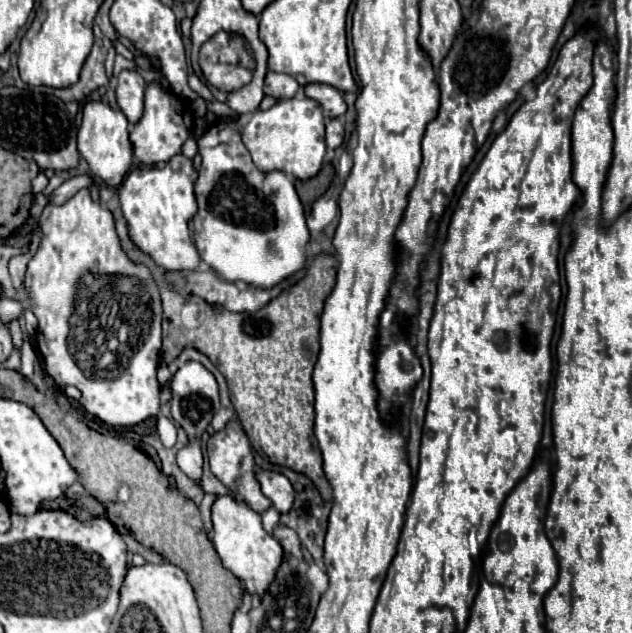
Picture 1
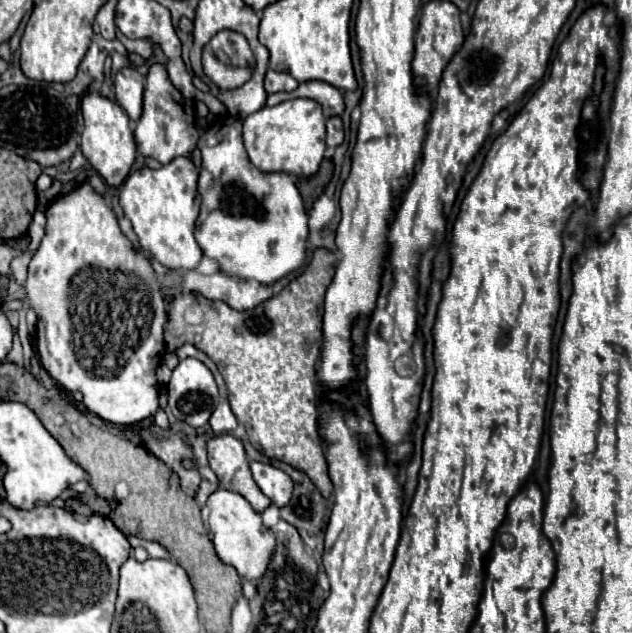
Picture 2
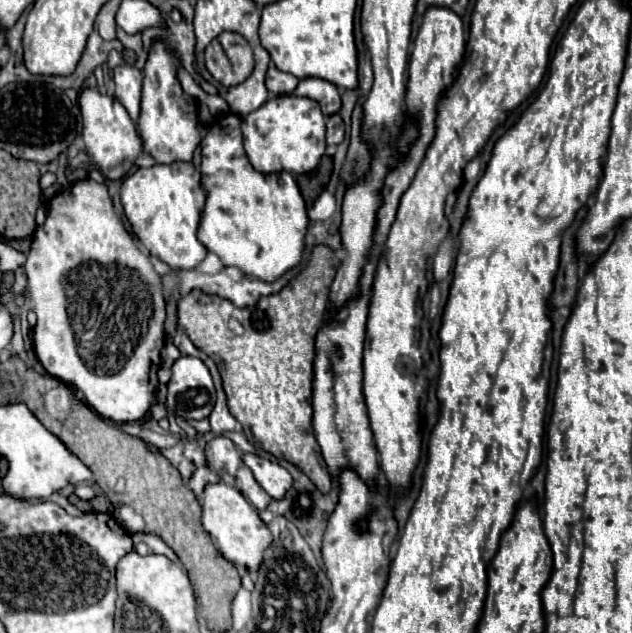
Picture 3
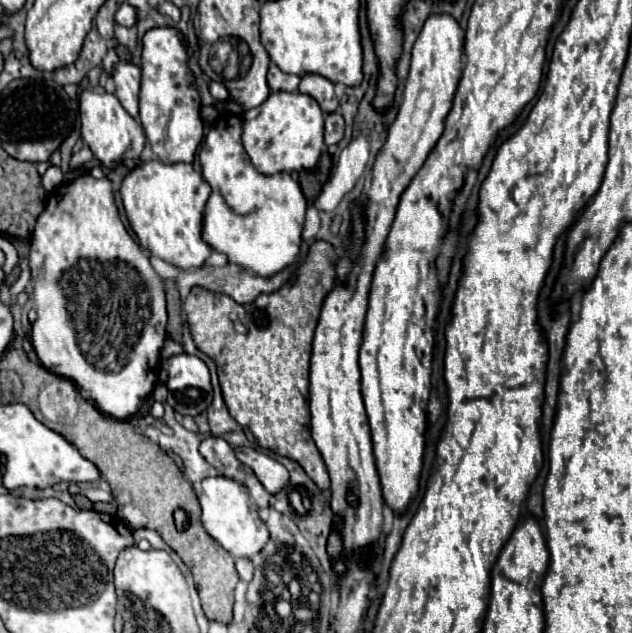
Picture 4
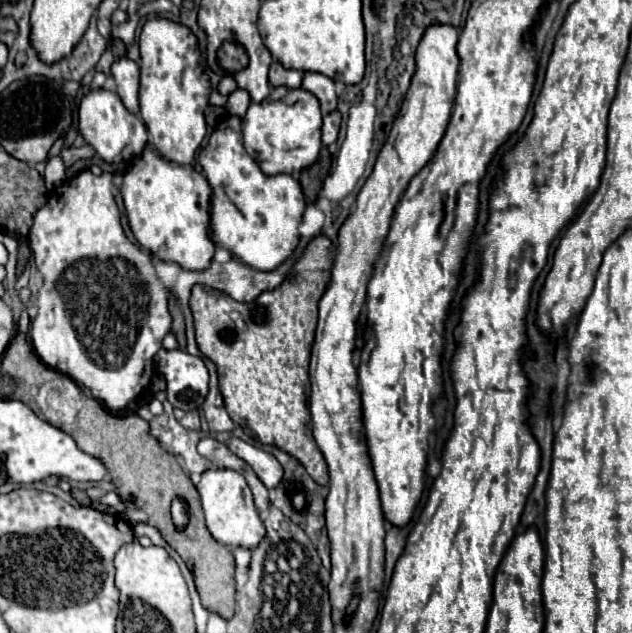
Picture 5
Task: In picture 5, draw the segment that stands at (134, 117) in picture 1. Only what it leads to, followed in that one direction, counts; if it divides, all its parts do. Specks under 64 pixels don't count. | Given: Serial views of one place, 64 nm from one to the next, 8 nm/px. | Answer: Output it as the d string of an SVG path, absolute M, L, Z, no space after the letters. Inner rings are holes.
M118 58L112 64L112 76L116 80L116 92L126 104L126 108L138 114L138 84L140 84L140 66L130 58Z

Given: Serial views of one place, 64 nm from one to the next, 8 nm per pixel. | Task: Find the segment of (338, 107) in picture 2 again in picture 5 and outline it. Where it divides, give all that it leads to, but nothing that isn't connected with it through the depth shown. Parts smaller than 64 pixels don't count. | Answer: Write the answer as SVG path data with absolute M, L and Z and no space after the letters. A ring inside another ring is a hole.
M304 72L304 80L302 80L302 88L306 88L308 92L312 92L318 100L323 110L322 115L325 116L336 110L336 92L334 92L334 80L318 74L318 72Z

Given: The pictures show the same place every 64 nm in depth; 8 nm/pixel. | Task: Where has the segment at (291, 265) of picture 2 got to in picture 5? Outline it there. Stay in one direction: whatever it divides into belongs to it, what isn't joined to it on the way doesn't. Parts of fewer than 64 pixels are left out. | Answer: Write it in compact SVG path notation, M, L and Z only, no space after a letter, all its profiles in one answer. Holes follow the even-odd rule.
M228 116L210 136L208 146L200 152L200 164L212 186L210 224L216 246L228 248L234 258L258 270L278 268L298 244L300 220L304 212L304 194L290 174L266 176L248 156L242 144L242 128L238 116Z

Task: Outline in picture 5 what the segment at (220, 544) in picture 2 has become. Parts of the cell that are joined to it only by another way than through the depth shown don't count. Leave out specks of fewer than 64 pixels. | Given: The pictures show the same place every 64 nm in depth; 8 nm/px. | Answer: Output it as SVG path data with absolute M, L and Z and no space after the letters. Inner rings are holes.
M210 468L210 470L202 472L196 488L202 496L206 526L218 542L222 542L226 546L244 546L250 550L260 544L266 530L264 530L262 520L258 518L256 506L252 502L252 492L240 472L230 470L230 468Z

